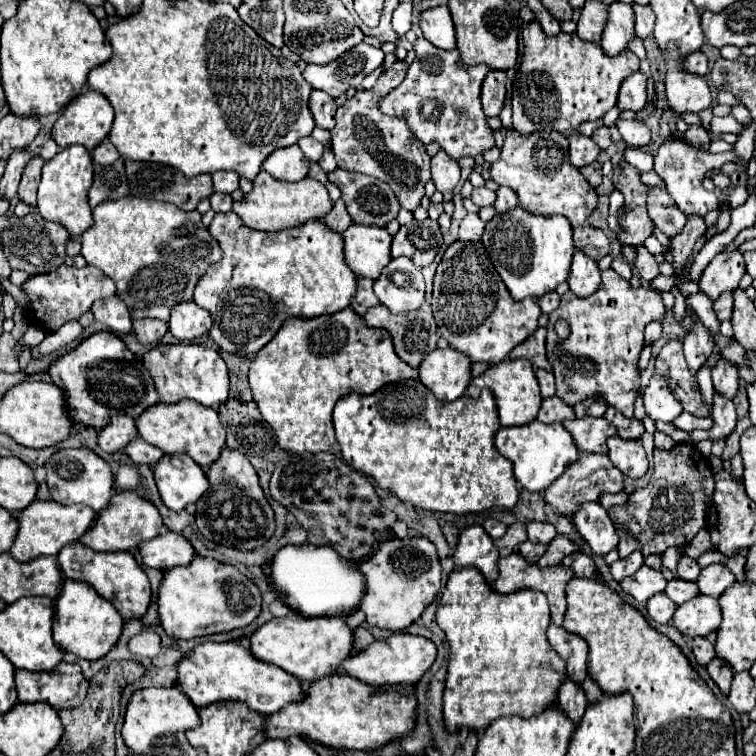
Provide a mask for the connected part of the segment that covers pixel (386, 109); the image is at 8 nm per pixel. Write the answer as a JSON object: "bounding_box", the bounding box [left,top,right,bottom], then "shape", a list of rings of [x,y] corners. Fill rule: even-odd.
{"bounding_box":[379,38,495,160],"shape":[[[417,38],[413,50],[415,60],[409,66],[405,80],[379,100],[379,110],[387,116],[405,118],[423,144],[435,140],[455,160],[461,156],[483,154],[483,150],[495,144],[479,102],[481,82],[489,68],[485,64],[461,66],[459,50],[435,48],[425,38]]]}

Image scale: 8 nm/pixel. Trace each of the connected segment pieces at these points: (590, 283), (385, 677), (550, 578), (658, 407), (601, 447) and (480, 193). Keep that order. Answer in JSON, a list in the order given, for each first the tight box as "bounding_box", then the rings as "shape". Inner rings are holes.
[{"bounding_box":[567,250,601,296],"shape":[[[577,250],[575,256],[573,256],[571,274],[569,274],[567,282],[569,282],[569,288],[577,296],[589,296],[601,284],[601,270],[599,270],[595,260],[591,260],[587,254]]]},{"bounding_box":[343,634,437,686],"shape":[[[393,634],[385,640],[375,640],[369,648],[363,652],[351,656],[345,660],[343,668],[349,676],[371,684],[371,686],[413,686],[421,680],[421,676],[433,666],[437,658],[437,646],[423,636],[411,636],[411,634]]]},{"bounding_box":[493,554,573,626],"shape":[[[519,554],[499,558],[499,578],[493,588],[503,594],[511,594],[521,588],[537,588],[545,592],[551,606],[551,622],[561,626],[565,616],[565,586],[573,578],[569,566],[557,564],[547,568],[537,568],[537,564],[527,562]]]},{"bounding_box":[643,374,683,422],"shape":[[[659,374],[651,378],[649,386],[643,392],[643,400],[645,400],[645,410],[653,420],[673,422],[683,412],[681,402],[669,388],[669,380],[665,380],[665,376]]]},{"bounding_box":[563,416,617,452],"shape":[[[603,416],[601,418],[575,418],[565,420],[563,426],[571,432],[575,438],[575,444],[581,452],[607,452],[605,442],[609,436],[617,434],[617,428],[609,424]]]},{"bounding_box":[471,188,495,206],"shape":[[[473,188],[473,194],[471,194],[471,200],[477,204],[477,206],[491,206],[495,202],[495,192],[489,190],[489,188]]]}]

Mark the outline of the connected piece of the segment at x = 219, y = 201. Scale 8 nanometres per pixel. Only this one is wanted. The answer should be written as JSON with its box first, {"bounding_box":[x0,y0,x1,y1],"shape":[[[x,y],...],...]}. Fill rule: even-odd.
{"bounding_box":[209,194,233,212],"shape":[[[213,194],[209,200],[211,200],[211,208],[215,212],[229,212],[231,204],[233,204],[231,196],[225,196],[225,194]]]}

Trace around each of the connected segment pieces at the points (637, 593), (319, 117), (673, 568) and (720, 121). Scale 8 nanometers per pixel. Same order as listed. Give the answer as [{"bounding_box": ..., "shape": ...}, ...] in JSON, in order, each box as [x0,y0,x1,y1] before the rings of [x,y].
[{"bounding_box":[621,564,667,602],"shape":[[[643,564],[633,576],[621,580],[621,588],[637,602],[647,602],[651,596],[663,592],[665,584],[667,580],[663,578],[663,574],[659,570],[649,568],[647,564]]]},{"bounding_box":[309,90,335,130],"shape":[[[313,90],[311,92],[311,100],[309,100],[309,108],[311,114],[315,118],[315,124],[323,130],[331,130],[335,126],[335,98],[321,92],[321,90]]]},{"bounding_box":[661,547,681,578],"shape":[[[670,547],[661,555],[662,565],[672,572],[673,578],[679,578],[677,564],[681,555],[681,549],[678,547]]]},{"bounding_box":[711,114,743,134],"shape":[[[731,114],[727,116],[713,116],[713,122],[711,122],[711,132],[713,134],[723,134],[723,132],[733,132],[733,134],[741,134],[743,130],[743,124],[737,122]]]}]

